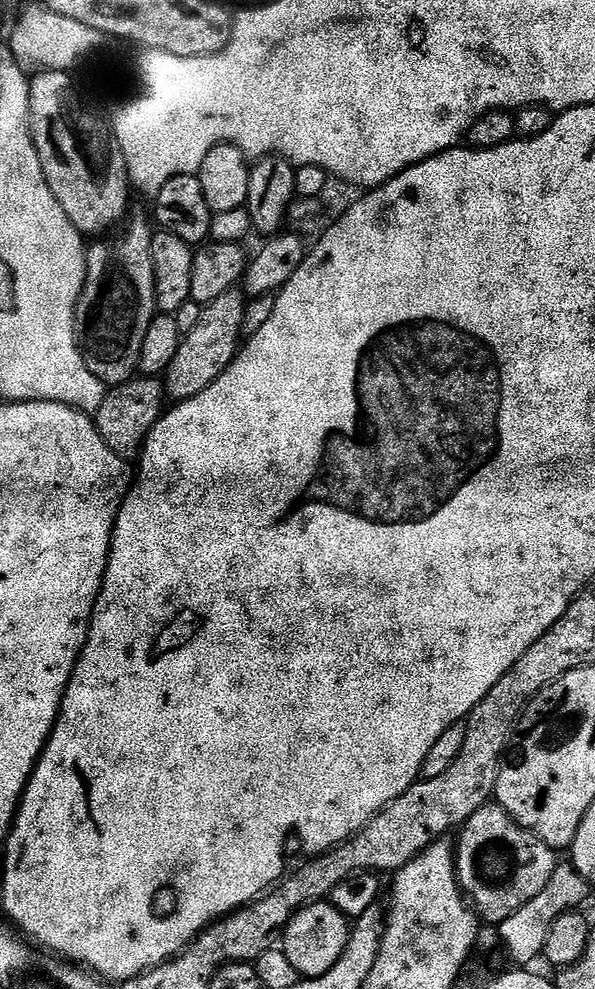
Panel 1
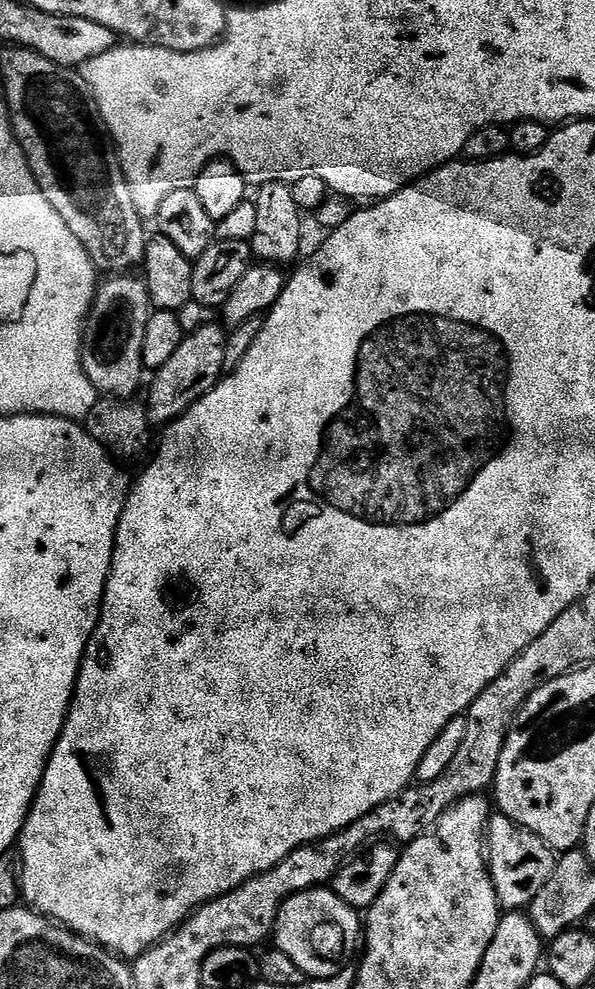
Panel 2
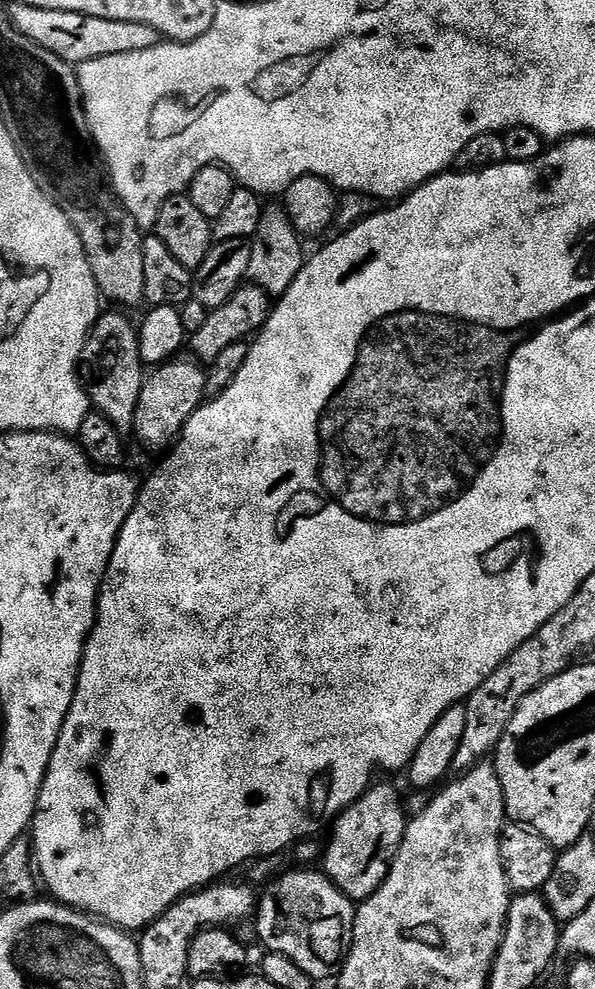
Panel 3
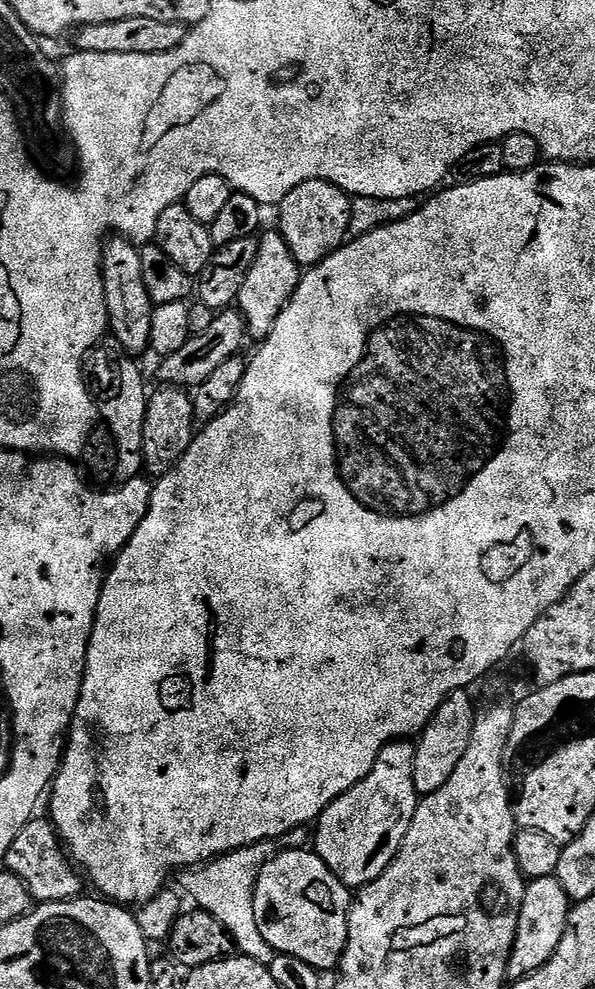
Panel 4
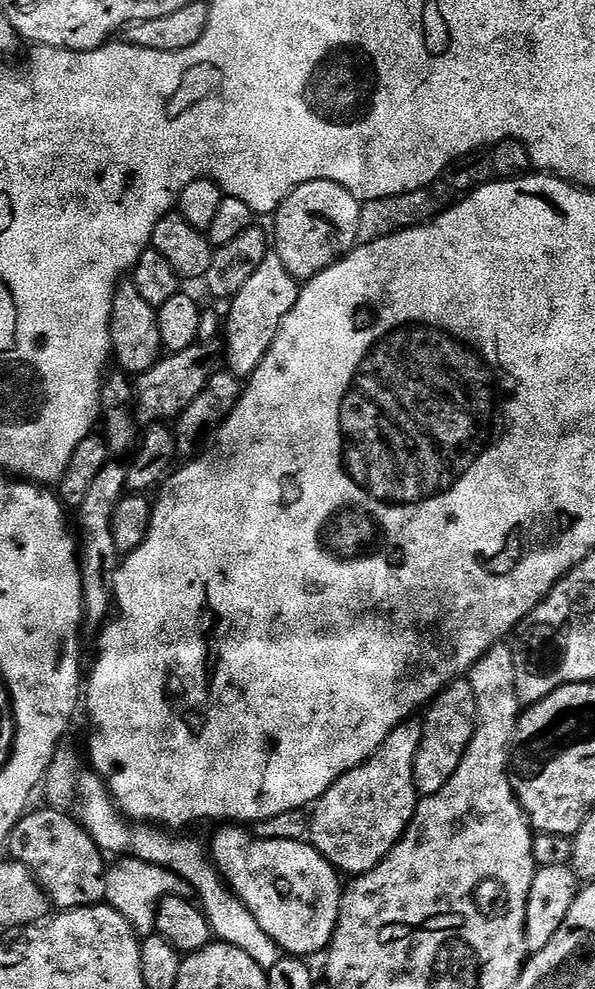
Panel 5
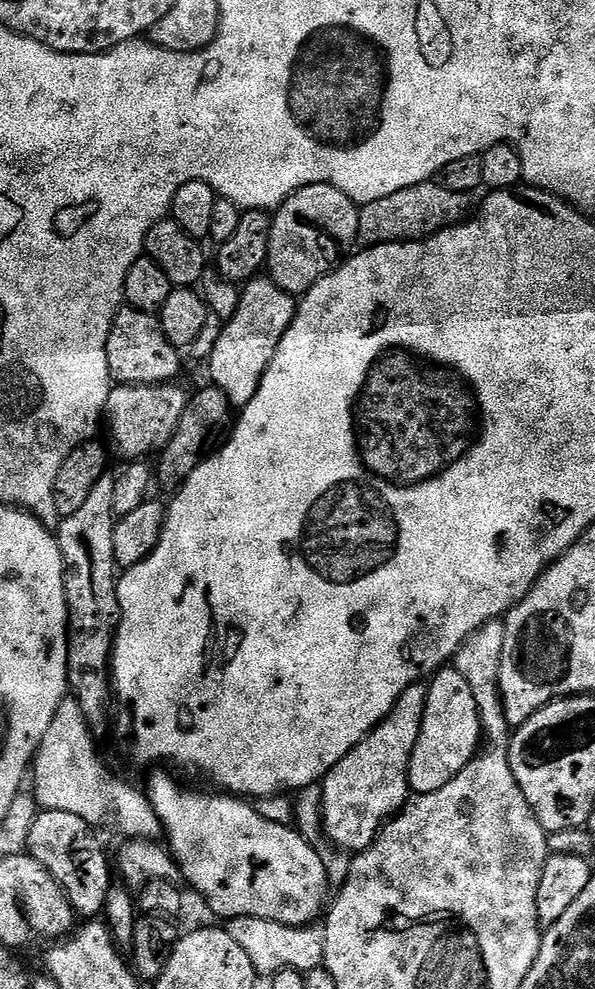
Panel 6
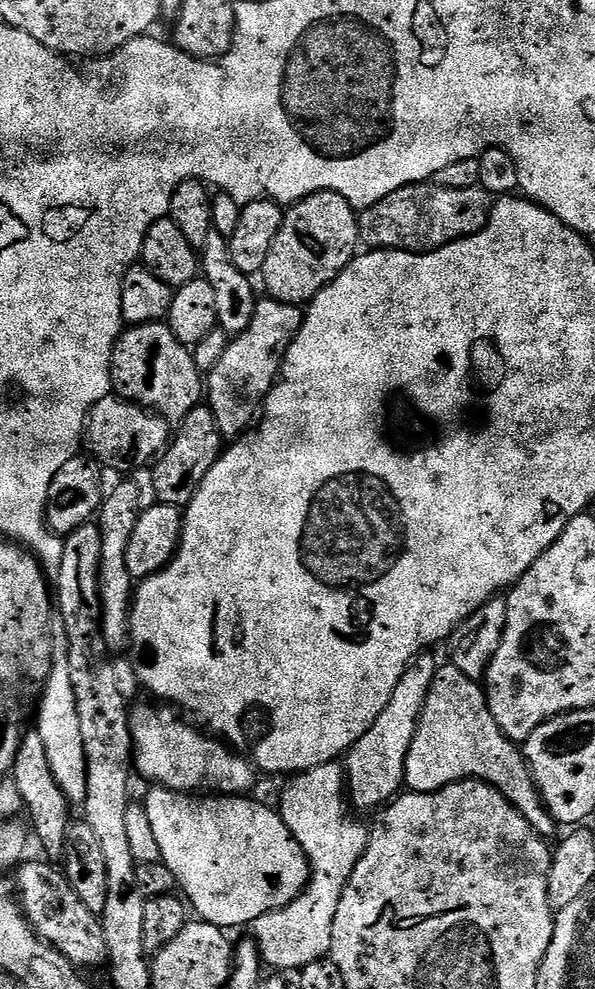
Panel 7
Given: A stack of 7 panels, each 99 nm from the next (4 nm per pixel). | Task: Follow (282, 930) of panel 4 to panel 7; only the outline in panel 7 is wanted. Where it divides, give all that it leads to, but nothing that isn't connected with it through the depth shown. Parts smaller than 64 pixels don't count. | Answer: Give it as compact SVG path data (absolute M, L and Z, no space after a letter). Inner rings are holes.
M161 786L149 789L142 803L158 841L160 860L174 870L183 899L199 919L225 930L240 928L243 924L251 926L268 912L297 900L307 888L310 879L308 856L275 807L267 808L256 800L248 800L252 798L247 795L193 794Z

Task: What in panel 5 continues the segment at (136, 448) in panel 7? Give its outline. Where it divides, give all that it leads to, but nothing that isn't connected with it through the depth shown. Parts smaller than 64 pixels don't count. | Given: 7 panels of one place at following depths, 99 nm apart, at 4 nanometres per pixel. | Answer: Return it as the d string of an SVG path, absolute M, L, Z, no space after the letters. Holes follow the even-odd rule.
M197 342L186 350L165 355L159 364L139 373L134 380L134 415L140 422L172 422L206 386L217 367L218 348L212 342Z

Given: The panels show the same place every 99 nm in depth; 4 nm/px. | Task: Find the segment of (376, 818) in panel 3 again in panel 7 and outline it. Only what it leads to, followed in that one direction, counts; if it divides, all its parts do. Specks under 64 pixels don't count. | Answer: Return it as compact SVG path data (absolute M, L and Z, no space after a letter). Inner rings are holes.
M425 650L409 662L374 726L370 726L346 754L346 784L355 807L357 804L360 808L380 810L401 795L405 787L406 754L410 754L410 742L414 742L420 715L426 706L426 694L430 694L430 686L436 677L432 664L437 659L435 651Z

